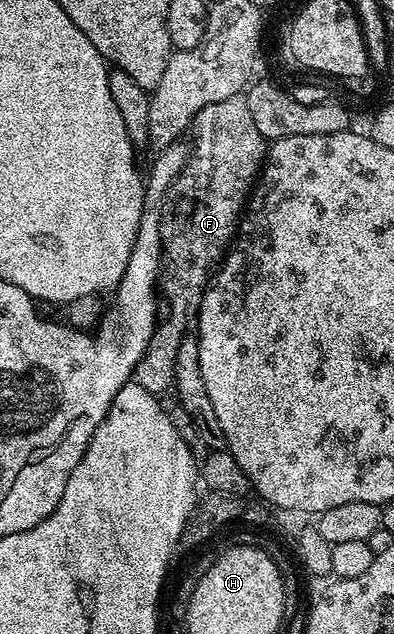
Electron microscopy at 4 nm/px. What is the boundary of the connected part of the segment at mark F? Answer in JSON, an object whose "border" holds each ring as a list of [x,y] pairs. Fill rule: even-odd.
{"border":[[[242,96],[220,100],[216,104],[200,108],[200,112],[194,118],[193,134],[194,142],[192,141],[189,147],[189,158],[174,183],[168,188],[166,203],[160,216],[164,294],[165,297],[166,294],[170,297],[170,319],[166,323],[163,321],[160,328],[155,329],[150,347],[136,371],[136,385],[144,388],[144,392],[155,396],[162,396],[165,390],[167,393],[174,389],[176,352],[180,352],[180,344],[195,329],[202,295],[210,285],[216,267],[225,259],[228,247],[236,237],[239,221],[265,163],[268,149],[268,140],[260,136],[252,116],[248,113],[245,97]]]}

